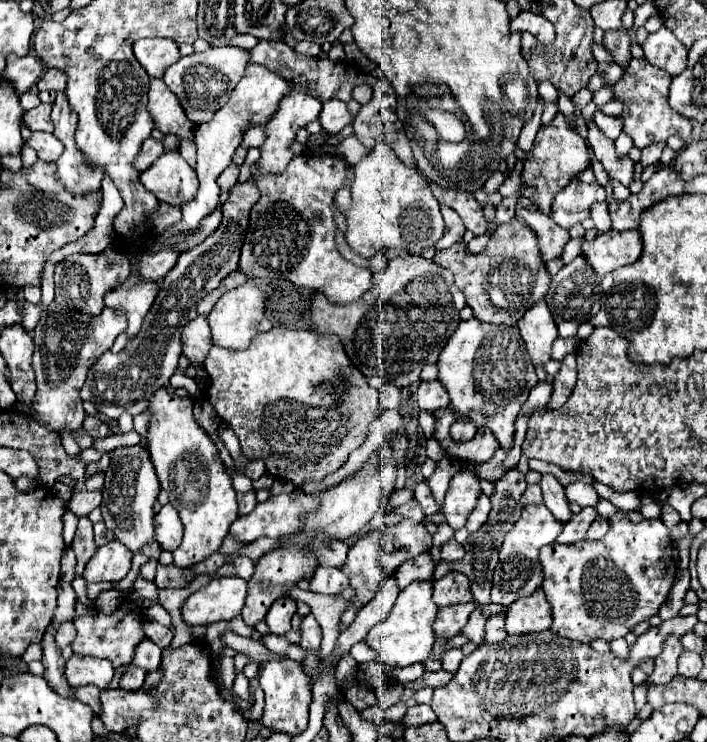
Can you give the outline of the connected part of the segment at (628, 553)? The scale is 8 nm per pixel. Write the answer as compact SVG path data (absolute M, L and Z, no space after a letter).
M618 510L610 520L610 530L602 540L578 544L548 544L540 552L540 564L544 572L542 590L552 608L552 628L556 636L566 640L590 642L596 638L614 640L626 636L638 622L650 620L658 614L660 606L668 598L668 592L674 584L676 566L672 562L672 540L670 530L660 522L660 518L644 518L640 512L622 512Z

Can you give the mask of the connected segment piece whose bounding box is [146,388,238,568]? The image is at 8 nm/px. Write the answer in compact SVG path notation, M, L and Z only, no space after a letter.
M166 388L154 392L148 402L148 410L152 412L146 436L148 452L152 456L160 488L168 492L168 502L178 508L184 524L184 540L174 550L174 564L178 568L188 568L218 552L222 540L228 536L230 524L238 516L232 478L226 472L212 440L196 424L192 406L194 402L176 398Z

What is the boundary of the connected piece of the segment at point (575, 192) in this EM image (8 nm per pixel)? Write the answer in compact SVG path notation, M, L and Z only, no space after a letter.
M570 182L554 198L550 218L562 228L570 230L574 224L580 224L584 218L590 216L590 206L594 202L604 202L604 200L606 200L606 192L600 184Z

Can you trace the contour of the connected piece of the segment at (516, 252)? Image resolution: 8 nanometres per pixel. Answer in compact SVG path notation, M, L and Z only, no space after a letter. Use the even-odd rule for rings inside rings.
M514 218L508 224L500 224L490 244L492 250L488 252L488 256L484 256L484 250L472 256L466 252L466 244L456 242L452 248L436 252L432 262L452 272L454 284L464 292L466 306L474 310L474 316L478 320L516 326L520 316L524 316L530 306L544 298L550 284L550 276L540 260L536 234L524 222ZM484 260L488 260L488 264L484 264Z

